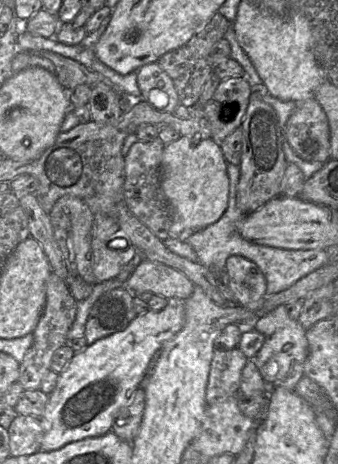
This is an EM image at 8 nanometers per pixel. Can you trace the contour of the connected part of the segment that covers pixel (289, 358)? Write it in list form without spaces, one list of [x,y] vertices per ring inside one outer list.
[[[280,305],[261,316],[253,329],[263,334],[265,338],[261,349],[252,358],[265,382],[278,384],[295,364],[305,362],[308,354],[306,329],[298,320],[290,318],[285,305]]]

